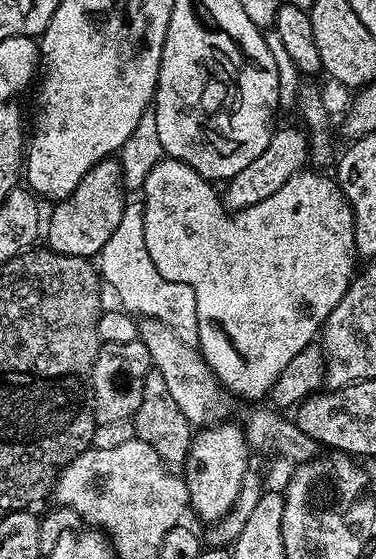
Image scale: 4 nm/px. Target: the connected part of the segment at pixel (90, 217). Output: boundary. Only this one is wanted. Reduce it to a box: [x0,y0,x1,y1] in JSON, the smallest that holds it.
[47,157,127,259]

